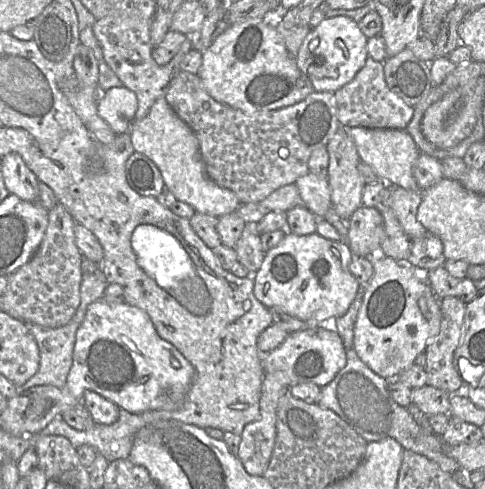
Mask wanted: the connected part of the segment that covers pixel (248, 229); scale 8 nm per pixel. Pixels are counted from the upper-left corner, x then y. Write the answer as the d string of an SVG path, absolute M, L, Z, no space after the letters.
M257 222L246 223L236 245L238 261L250 274L255 274L262 265L265 253L262 249L261 235Z

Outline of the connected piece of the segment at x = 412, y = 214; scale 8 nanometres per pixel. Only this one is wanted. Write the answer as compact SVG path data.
M388 186L388 205L394 211L398 222L410 239L419 238L429 233L417 219L421 201L422 191Z

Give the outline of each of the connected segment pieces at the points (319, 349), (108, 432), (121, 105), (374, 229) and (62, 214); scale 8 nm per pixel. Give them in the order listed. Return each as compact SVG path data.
M318 324L315 327L303 331L291 332L280 346L263 355L264 372L281 371L289 381L289 386L301 383L314 383L320 387L329 384L343 369L347 362L346 349L339 334L332 324Z
M120 409L119 418L110 425L94 422L92 427L86 430L76 430L69 426L60 415L56 416L38 435L59 435L66 437L77 449L82 445L92 446L96 453L102 454L108 462L117 459L128 459L135 434L144 426L158 420L171 419L170 411L151 410L142 413L131 413Z
M124 86L112 87L99 96L98 113L116 135L129 132L137 108L135 92Z
M360 206L347 224L346 242L354 256L367 257L381 248L385 239L385 223L378 208Z
M58 202L48 212L48 226L32 258L9 276L6 291L1 295L1 310L15 319L44 327L66 325L80 305L82 254L76 245L76 221Z

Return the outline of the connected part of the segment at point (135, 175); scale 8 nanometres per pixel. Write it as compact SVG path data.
M136 151L126 161L126 177L131 188L142 196L157 197L166 188L156 164Z

